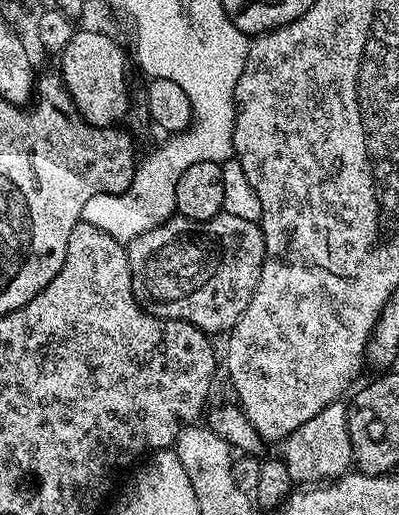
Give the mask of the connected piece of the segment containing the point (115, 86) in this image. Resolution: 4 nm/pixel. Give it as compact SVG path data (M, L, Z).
M78 29L71 36L67 48L59 55L61 67L59 73L67 92L74 101L75 108L83 120L90 126L116 127L126 121L131 105L131 85L129 86L129 62L125 59L125 50L109 34L100 34L97 30Z

